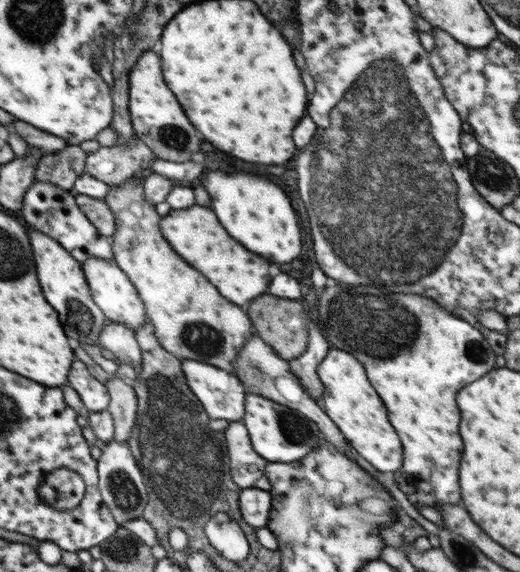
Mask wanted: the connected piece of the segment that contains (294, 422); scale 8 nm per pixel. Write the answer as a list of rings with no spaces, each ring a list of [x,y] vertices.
[[[247,392],[245,396],[245,413],[241,420],[247,429],[252,449],[268,462],[279,465],[299,462],[309,452],[315,451],[322,434],[317,424],[309,421],[301,412],[292,411],[266,397]]]

